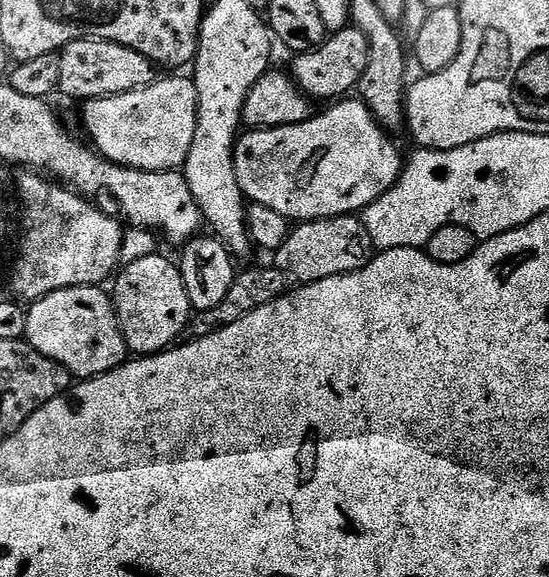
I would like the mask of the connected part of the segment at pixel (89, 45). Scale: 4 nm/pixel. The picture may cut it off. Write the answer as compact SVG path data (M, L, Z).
M107 40L68 42L68 46L64 46L62 51L57 53L57 58L60 62L58 92L79 102L128 94L132 90L154 83L156 79L156 65L144 58L144 54Z

